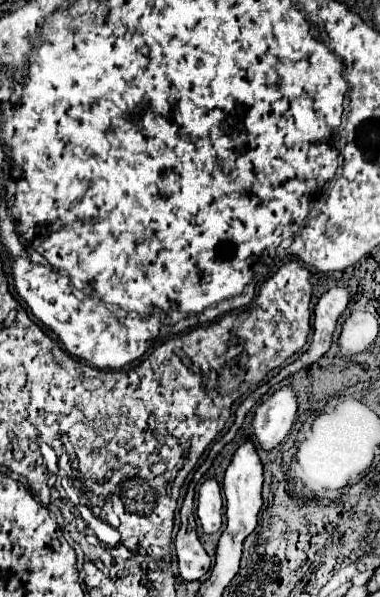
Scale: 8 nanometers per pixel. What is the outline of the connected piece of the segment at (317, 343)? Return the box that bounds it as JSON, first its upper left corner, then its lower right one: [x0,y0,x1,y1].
[273,288,349,384]

